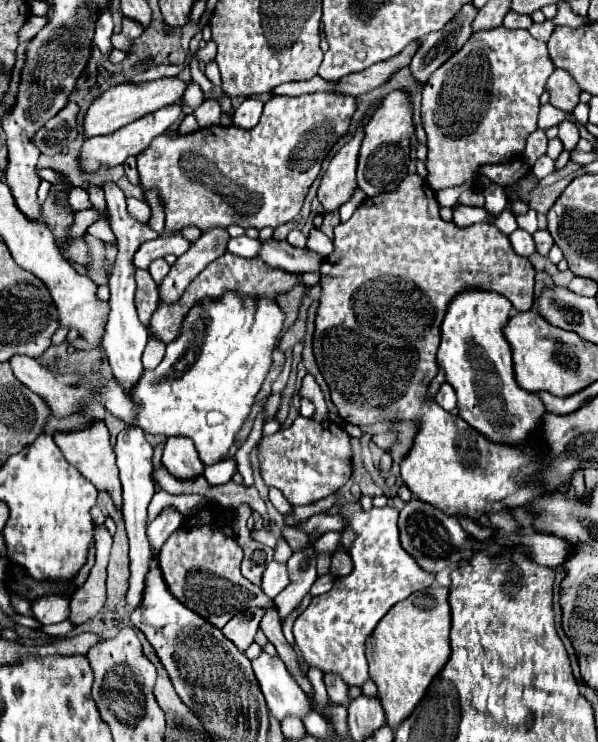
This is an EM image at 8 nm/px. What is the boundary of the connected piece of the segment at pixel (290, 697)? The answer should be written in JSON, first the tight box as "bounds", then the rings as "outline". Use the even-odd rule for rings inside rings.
{"bounds":[252,652,312,720],"outline":[[[262,652],[256,660],[252,660],[252,670],[266,698],[270,716],[274,716],[276,720],[282,720],[284,716],[302,718],[312,710],[308,696],[296,686],[278,656],[272,658]]]}

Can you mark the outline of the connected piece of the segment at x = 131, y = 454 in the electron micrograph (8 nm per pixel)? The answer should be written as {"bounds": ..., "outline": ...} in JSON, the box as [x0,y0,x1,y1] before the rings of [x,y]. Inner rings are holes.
{"bounds":[116,426,156,608],"outline":[[[130,426],[128,430],[118,434],[116,442],[116,458],[118,458],[118,468],[120,468],[120,482],[124,490],[124,522],[126,522],[126,534],[128,534],[128,544],[130,544],[130,588],[126,602],[136,608],[142,602],[142,594],[146,588],[146,574],[150,568],[150,544],[146,538],[146,518],[148,518],[148,504],[156,492],[156,482],[152,478],[152,446],[146,442],[144,432],[138,430],[136,426]]]}

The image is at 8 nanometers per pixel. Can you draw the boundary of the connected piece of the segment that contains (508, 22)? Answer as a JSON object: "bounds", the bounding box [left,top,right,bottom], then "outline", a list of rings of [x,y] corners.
{"bounds":[504,12,532,30],"outline":[[[508,12],[506,18],[504,18],[504,28],[510,28],[510,30],[518,30],[518,28],[530,28],[532,26],[532,18],[530,16],[520,16],[516,12]]]}

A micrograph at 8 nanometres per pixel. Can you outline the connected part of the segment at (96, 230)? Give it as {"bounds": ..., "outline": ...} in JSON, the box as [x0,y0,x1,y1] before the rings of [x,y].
{"bounds":[88,220,116,244],"outline":[[[98,220],[96,224],[92,224],[92,226],[88,228],[88,232],[90,232],[94,238],[100,238],[102,242],[112,242],[112,244],[116,244],[114,234],[112,234],[112,230],[110,230],[110,224],[106,224],[106,222],[102,222],[102,220]]]}

